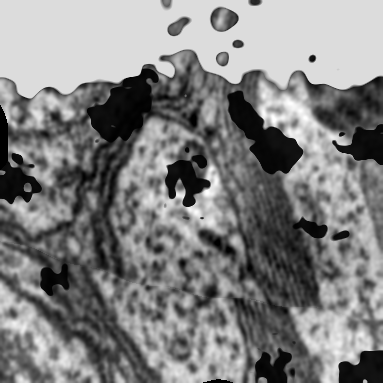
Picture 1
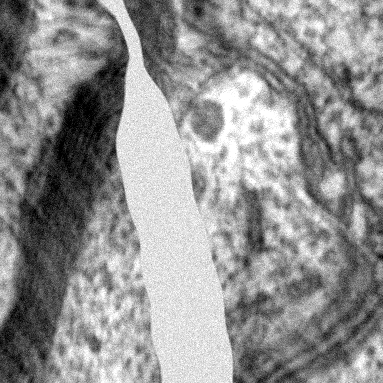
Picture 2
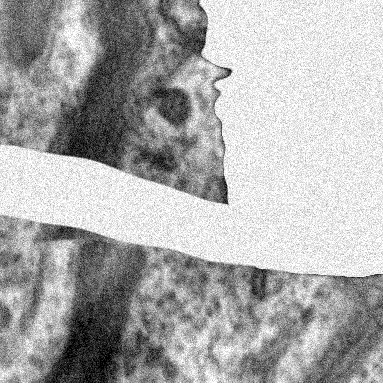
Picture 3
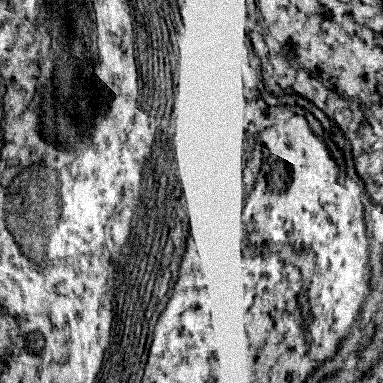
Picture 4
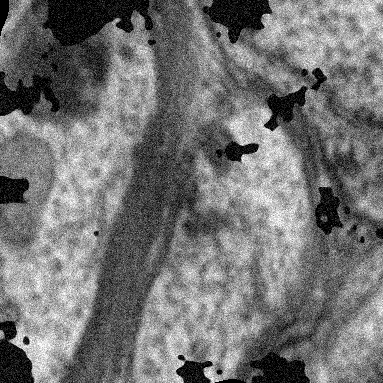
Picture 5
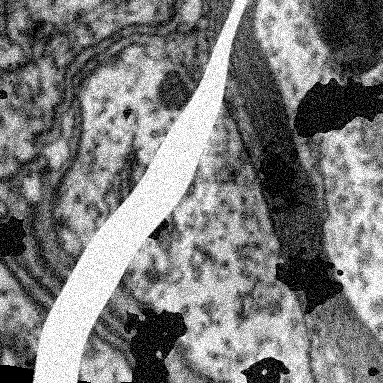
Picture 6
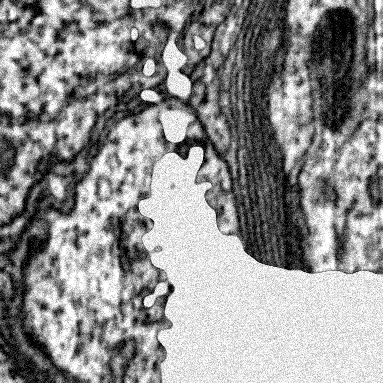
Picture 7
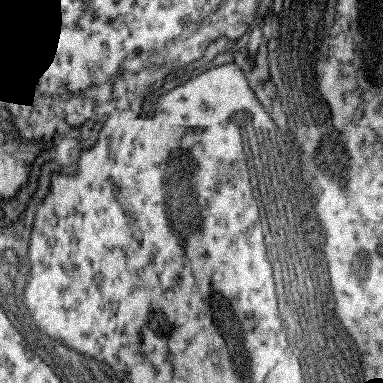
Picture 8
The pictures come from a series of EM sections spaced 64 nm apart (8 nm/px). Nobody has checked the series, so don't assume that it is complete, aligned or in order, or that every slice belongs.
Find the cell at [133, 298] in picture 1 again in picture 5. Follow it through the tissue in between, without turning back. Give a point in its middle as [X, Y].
[237, 253]

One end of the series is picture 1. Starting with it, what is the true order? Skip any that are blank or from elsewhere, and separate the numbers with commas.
1, 5, 4, 6, 2, 3, 7, 8

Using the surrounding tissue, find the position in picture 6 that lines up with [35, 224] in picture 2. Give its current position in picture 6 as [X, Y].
[313, 195]

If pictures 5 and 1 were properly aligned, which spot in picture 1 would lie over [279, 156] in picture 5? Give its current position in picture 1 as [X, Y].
[137, 164]

